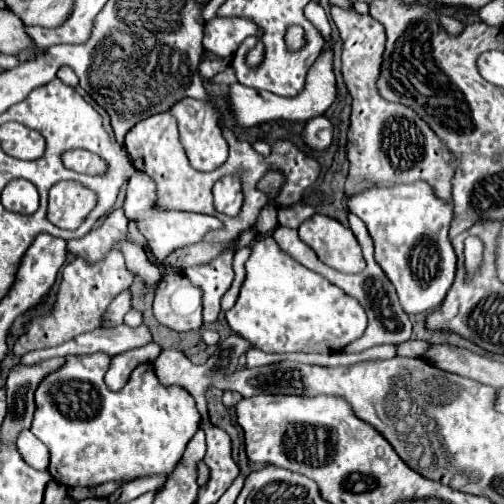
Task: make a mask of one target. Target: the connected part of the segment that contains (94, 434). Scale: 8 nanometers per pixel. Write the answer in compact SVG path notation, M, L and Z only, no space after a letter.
M67 356L65 364L47 374L35 390L35 418L31 432L49 448L49 472L63 486L95 486L109 480L135 480L141 476L171 472L181 460L187 442L199 430L201 414L193 396L179 386L163 386L155 376L153 364L139 364L127 384L113 392L105 386L103 376L111 356Z

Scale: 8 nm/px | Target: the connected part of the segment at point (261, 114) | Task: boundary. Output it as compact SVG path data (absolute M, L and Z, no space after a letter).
M325 52L317 58L313 68L309 69L307 84L301 94L291 98L275 96L271 92L256 90L236 82L230 86L227 107L231 112L235 112L235 122L239 126L255 126L261 122L277 122L277 120L307 122L309 118L323 114L333 104L335 96L337 96L337 90L335 90L335 74L333 74L333 54Z

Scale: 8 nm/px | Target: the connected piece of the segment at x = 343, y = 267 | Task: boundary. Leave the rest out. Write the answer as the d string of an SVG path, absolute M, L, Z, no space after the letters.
M315 214L305 220L297 232L327 266L339 272L361 272L365 268L365 260L353 232L337 220Z

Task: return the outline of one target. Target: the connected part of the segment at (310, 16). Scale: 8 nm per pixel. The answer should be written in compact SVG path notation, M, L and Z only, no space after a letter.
M311 2L311 4L307 4L307 6L303 8L303 14L305 14L305 18L319 30L319 34L323 36L323 40L325 40L323 52L329 50L329 48L333 46L333 38L331 38L331 26L329 26L329 20L327 20L325 10L323 10L319 4Z

